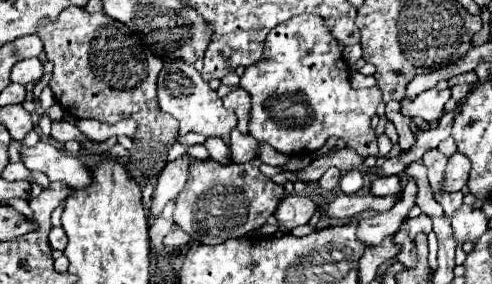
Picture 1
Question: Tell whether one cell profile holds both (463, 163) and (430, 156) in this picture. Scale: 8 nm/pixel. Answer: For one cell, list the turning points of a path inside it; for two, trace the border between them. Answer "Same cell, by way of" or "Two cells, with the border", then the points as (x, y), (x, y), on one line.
Two cells, with the border (439, 193), (441, 183), (444, 177), (444, 172), (448, 163), (448, 158)

